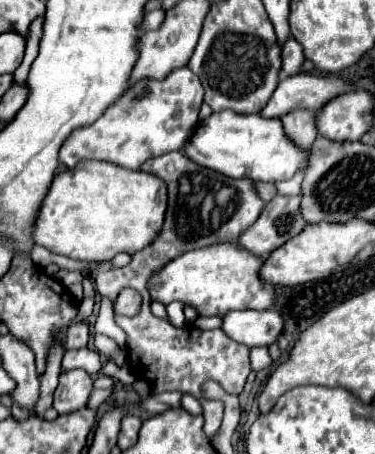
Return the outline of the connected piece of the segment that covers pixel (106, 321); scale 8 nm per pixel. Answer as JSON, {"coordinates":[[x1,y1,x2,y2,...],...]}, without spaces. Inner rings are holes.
{"coordinates":[[102,299,102,305,100,305,100,313,98,313,98,319,96,319,96,325,94,329,98,333,104,333,108,337,112,337,122,349,128,349,128,339,126,339,126,333,114,323,114,313,112,313,112,303,108,299]]}

